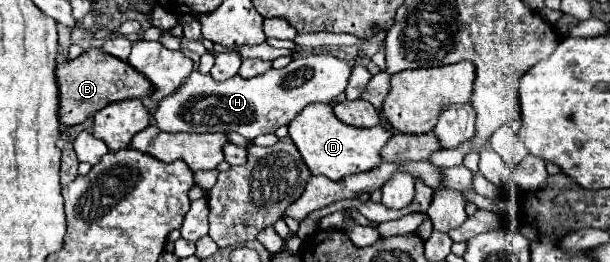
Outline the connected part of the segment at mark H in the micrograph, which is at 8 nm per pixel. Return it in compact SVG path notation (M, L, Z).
M325 54L295 58L281 70L271 68L269 72L249 80L235 74L223 82L215 82L209 74L193 70L175 94L159 102L153 118L155 124L167 132L237 132L243 138L253 140L289 124L307 104L331 104L345 90L349 72L351 66L347 62Z

